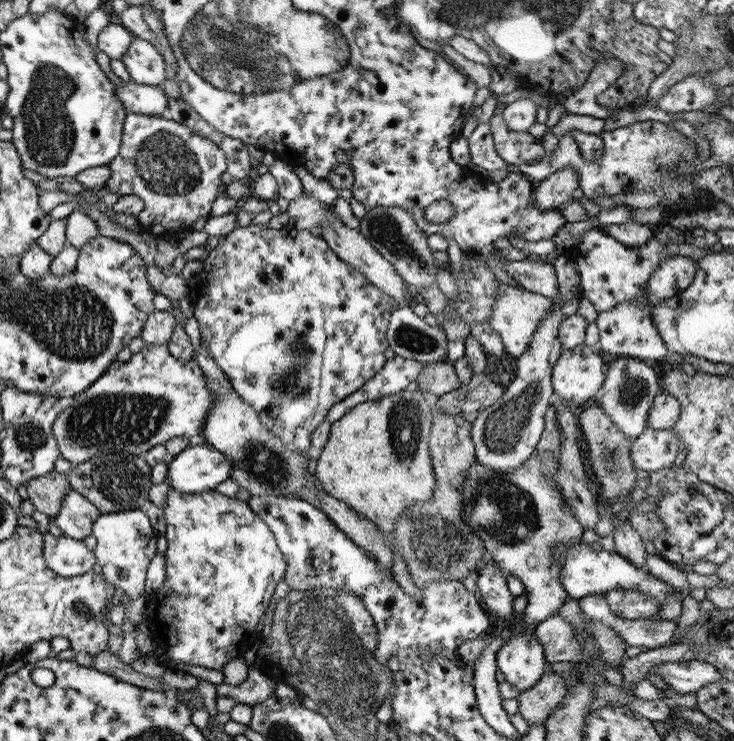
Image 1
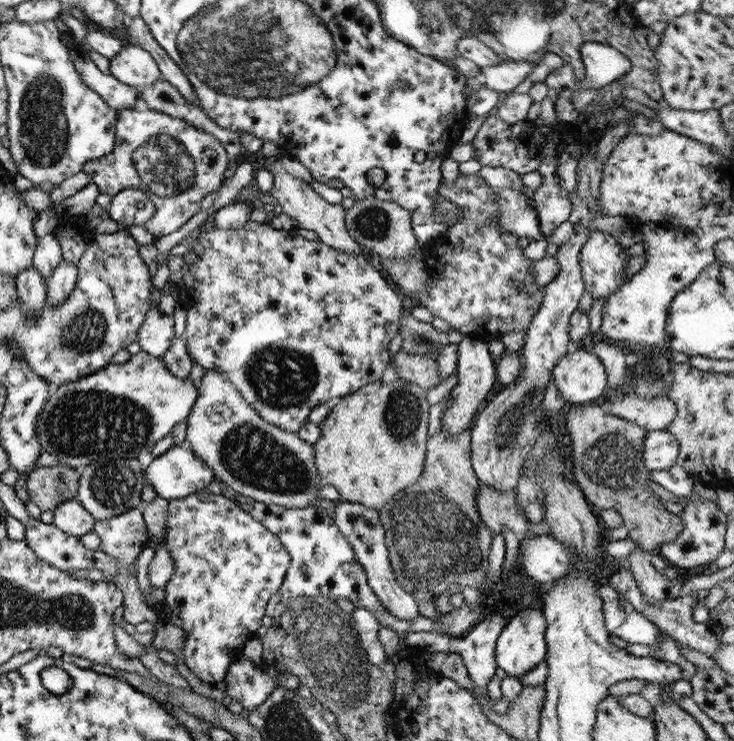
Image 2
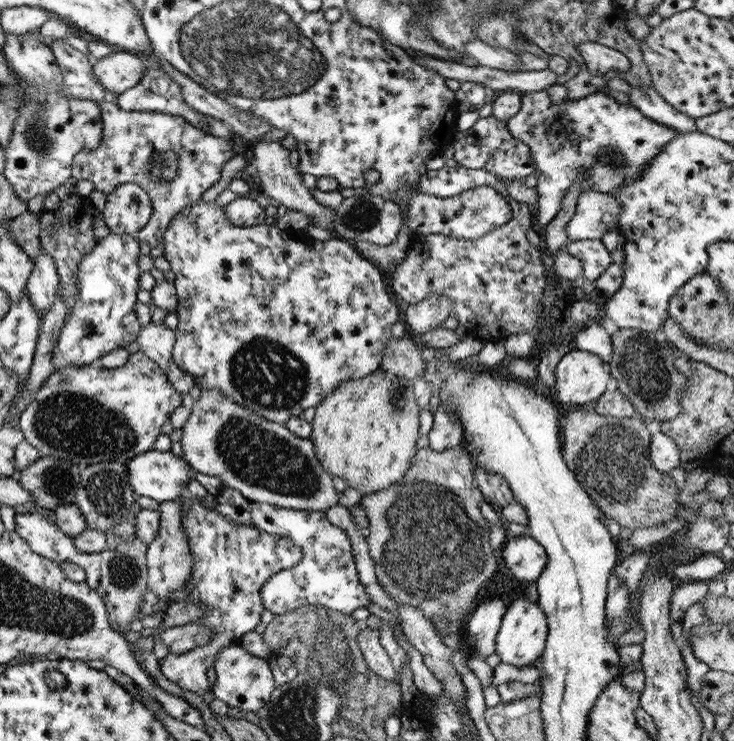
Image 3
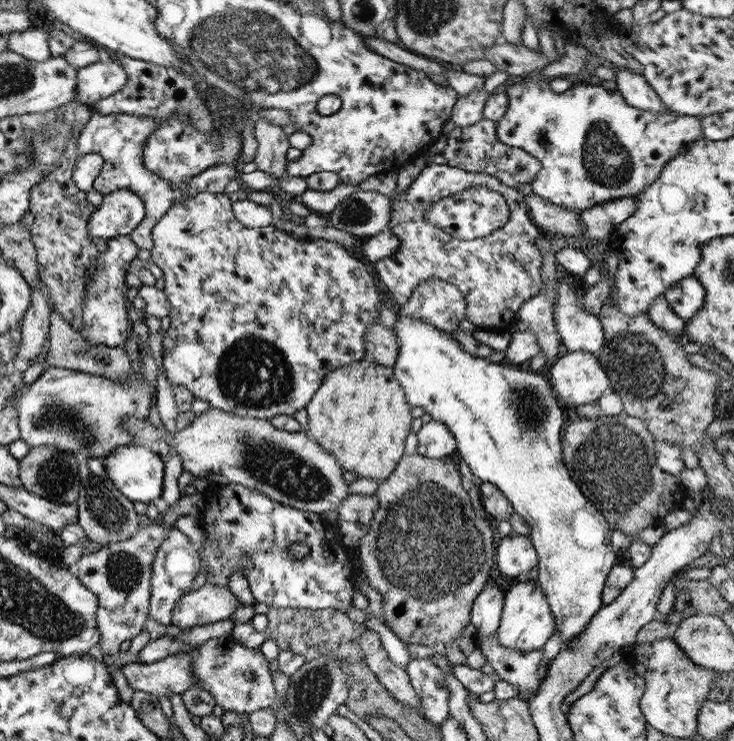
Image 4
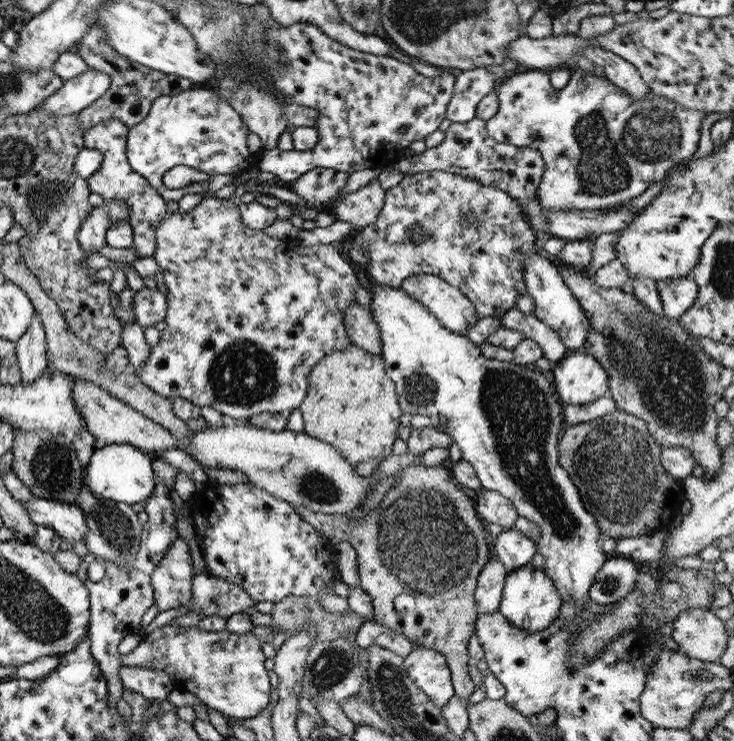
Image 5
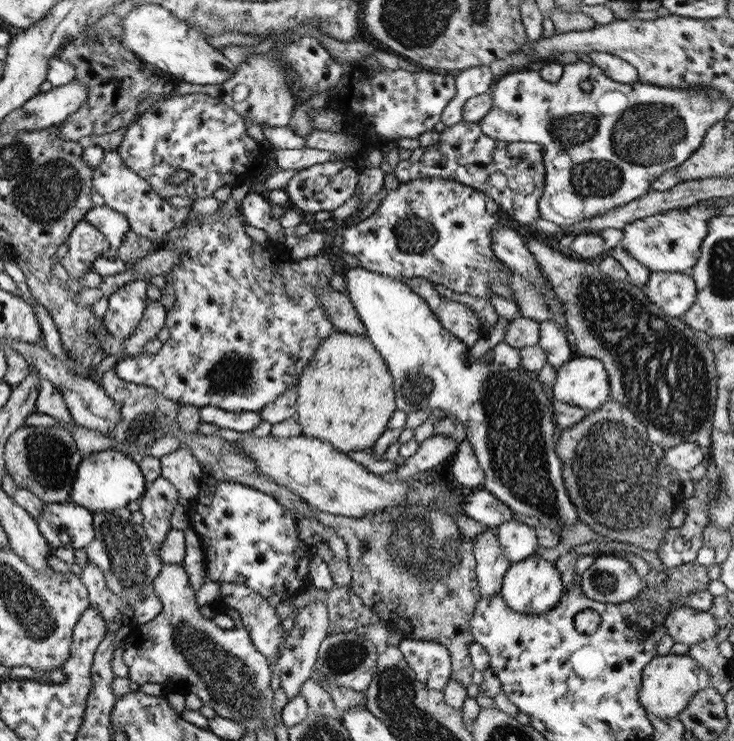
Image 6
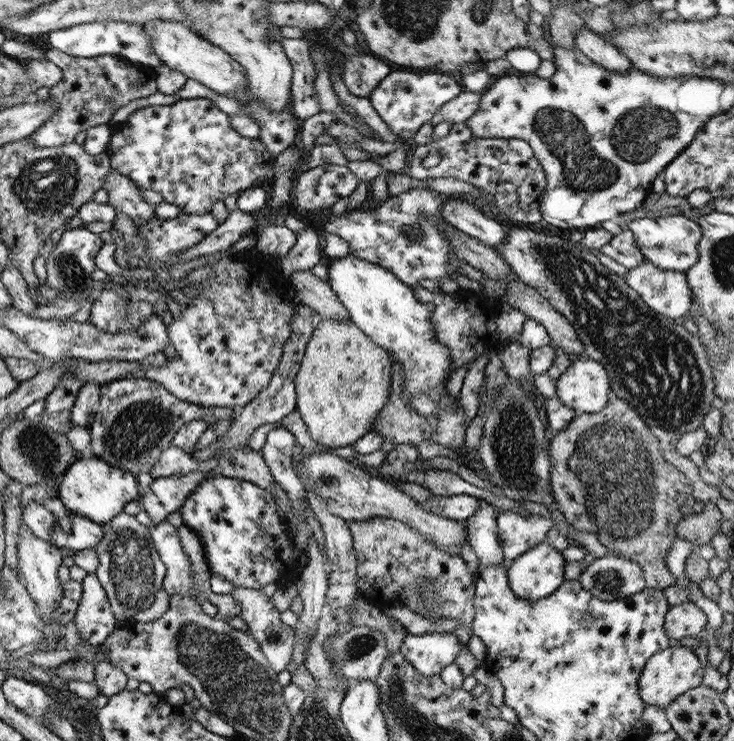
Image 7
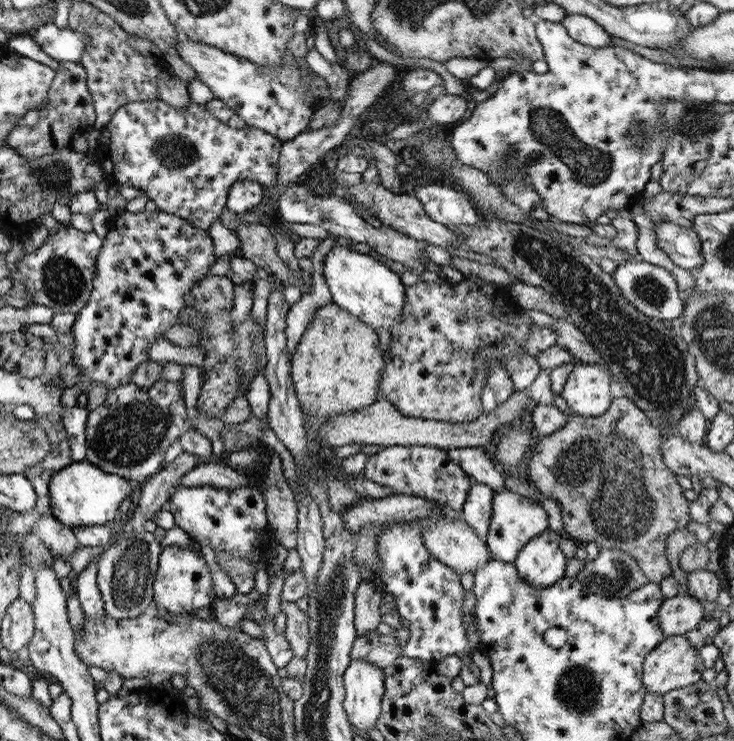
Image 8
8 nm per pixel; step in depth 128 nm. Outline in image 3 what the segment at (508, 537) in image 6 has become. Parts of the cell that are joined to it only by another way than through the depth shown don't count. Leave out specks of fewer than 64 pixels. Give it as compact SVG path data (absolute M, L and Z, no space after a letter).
M527 534L508 538L501 549L501 558L514 578L524 583L535 581L546 566L545 551Z

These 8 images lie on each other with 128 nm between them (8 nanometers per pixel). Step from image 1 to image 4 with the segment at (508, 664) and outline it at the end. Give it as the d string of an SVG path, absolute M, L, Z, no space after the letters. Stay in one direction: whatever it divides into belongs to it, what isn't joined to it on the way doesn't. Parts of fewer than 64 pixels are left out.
M524 576L514 578L513 583L504 592L502 611L496 628L497 640L500 645L521 652L541 649L554 630L554 614L536 580Z

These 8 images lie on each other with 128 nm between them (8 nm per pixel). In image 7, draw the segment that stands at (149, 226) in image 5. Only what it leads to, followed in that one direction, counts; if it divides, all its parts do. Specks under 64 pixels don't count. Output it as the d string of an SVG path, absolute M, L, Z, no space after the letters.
M111 168L108 171L103 189L108 194L107 203L114 208L115 212L125 213L135 226L146 223L149 219L157 219L153 215L155 206L143 201L138 193L138 189L143 190L143 188L138 188L132 180L116 170Z

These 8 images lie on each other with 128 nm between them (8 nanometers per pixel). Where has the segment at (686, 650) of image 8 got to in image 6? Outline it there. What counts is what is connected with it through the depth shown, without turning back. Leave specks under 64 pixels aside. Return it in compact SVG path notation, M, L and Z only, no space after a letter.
M688 653L656 655L642 668L638 701L641 708L645 709L646 716L676 719L691 695L697 690L709 687L709 681L709 673Z

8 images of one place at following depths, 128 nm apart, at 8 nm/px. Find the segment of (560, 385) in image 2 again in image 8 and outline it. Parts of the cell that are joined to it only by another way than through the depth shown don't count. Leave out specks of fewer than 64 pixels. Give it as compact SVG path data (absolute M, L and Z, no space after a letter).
M574 362L560 395L573 414L596 417L607 411L612 401L608 373L597 364Z

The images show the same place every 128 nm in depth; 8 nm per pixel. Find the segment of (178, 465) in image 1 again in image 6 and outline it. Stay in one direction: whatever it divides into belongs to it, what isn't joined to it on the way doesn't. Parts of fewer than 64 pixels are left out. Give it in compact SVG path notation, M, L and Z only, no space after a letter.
M109 448L82 457L69 489L69 502L86 508L90 513L109 512L141 498L145 484L137 463L123 451Z

